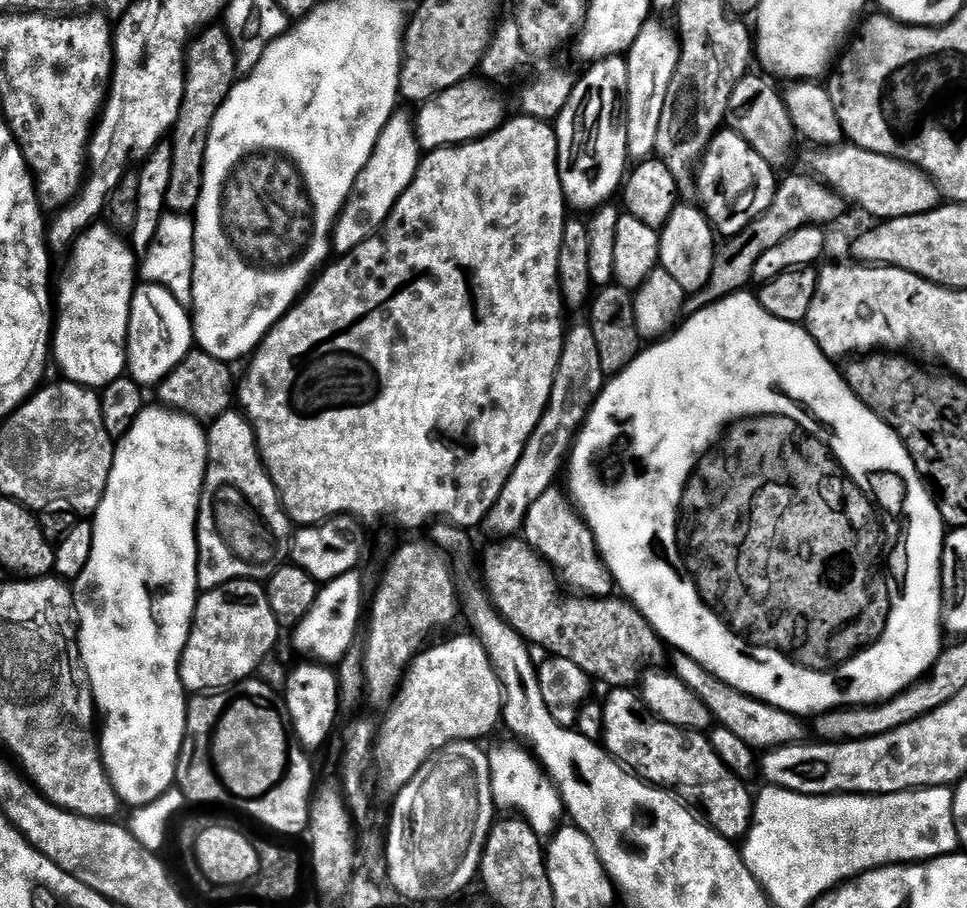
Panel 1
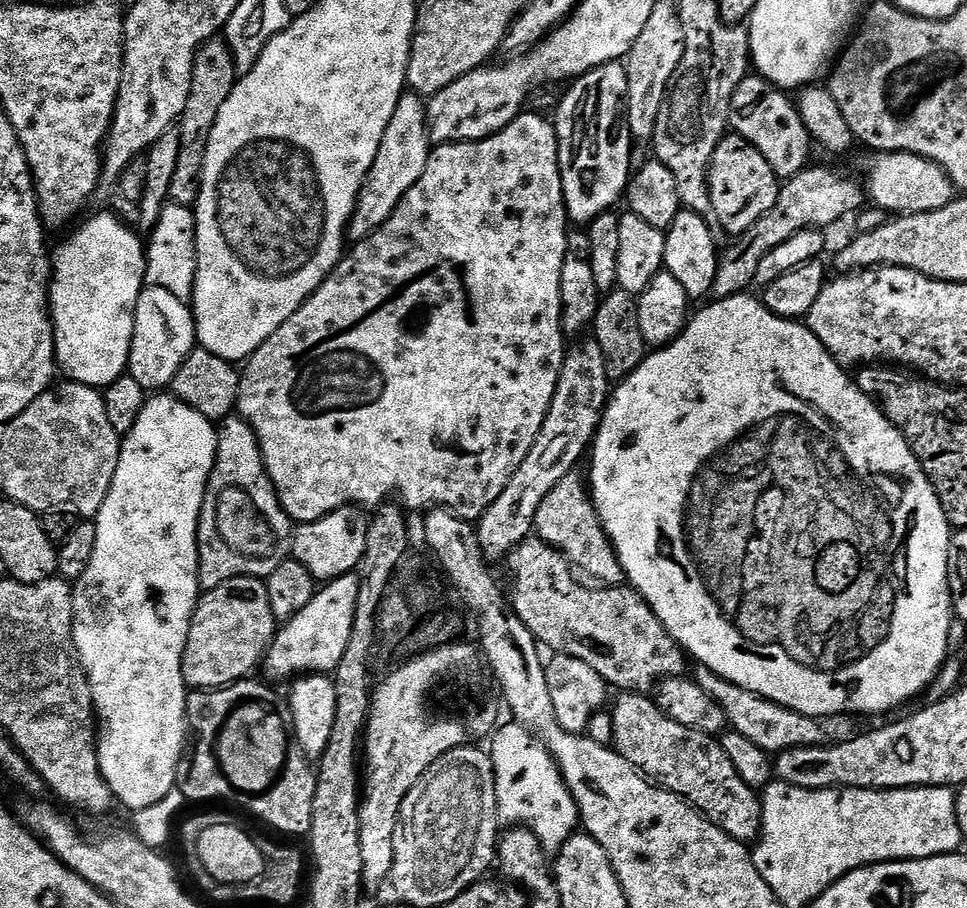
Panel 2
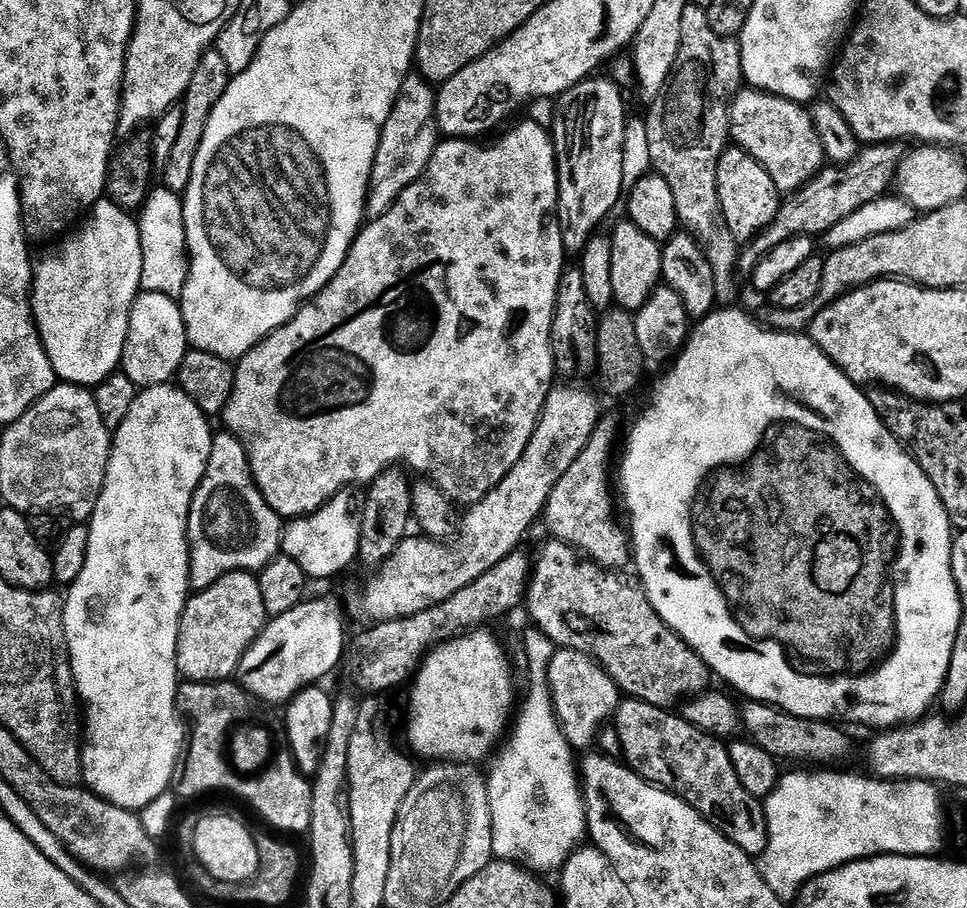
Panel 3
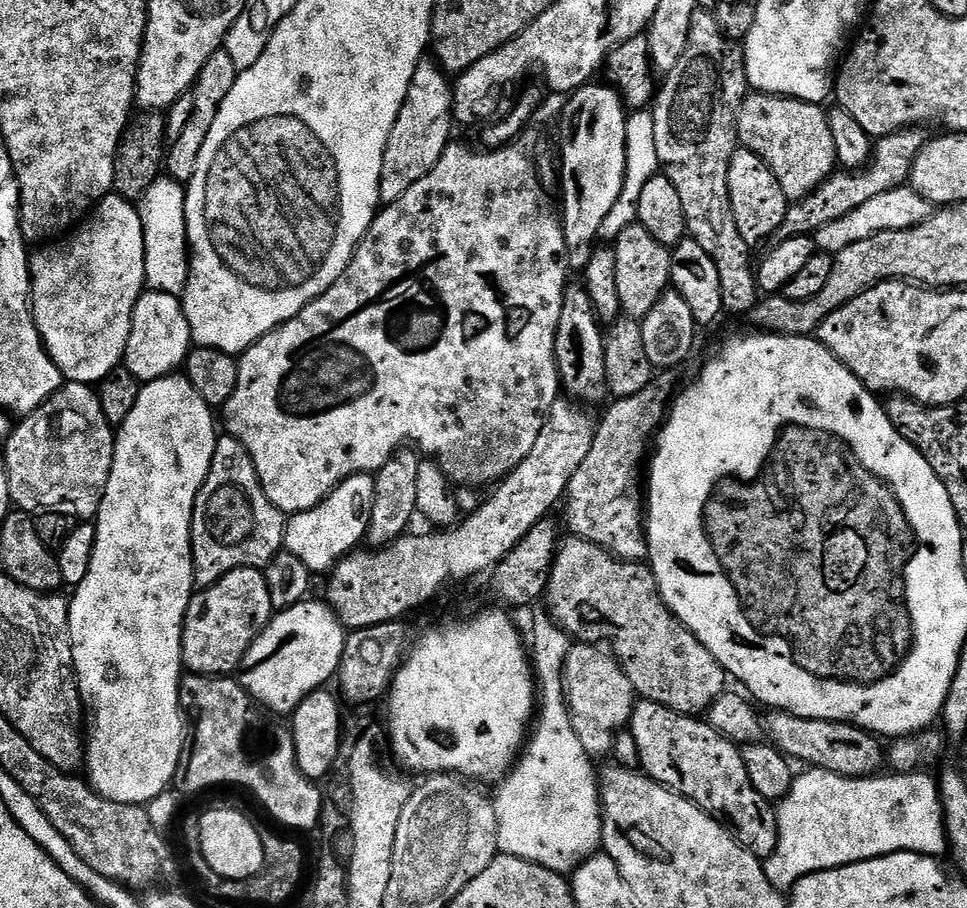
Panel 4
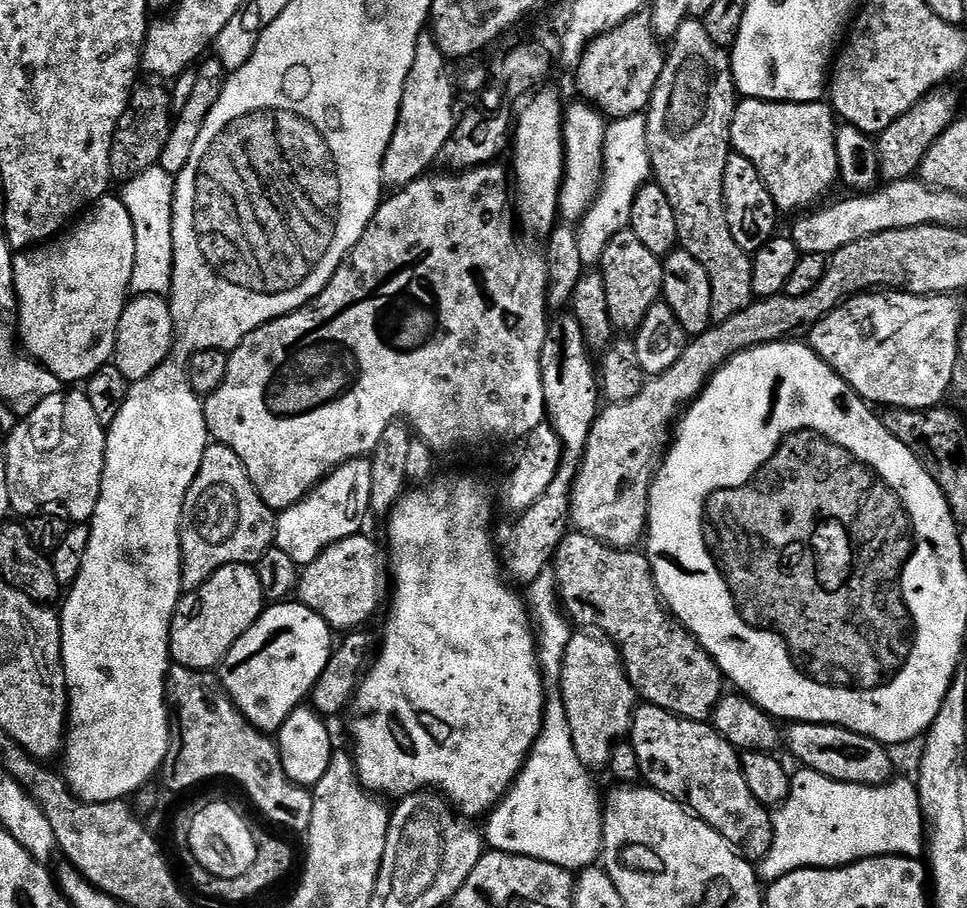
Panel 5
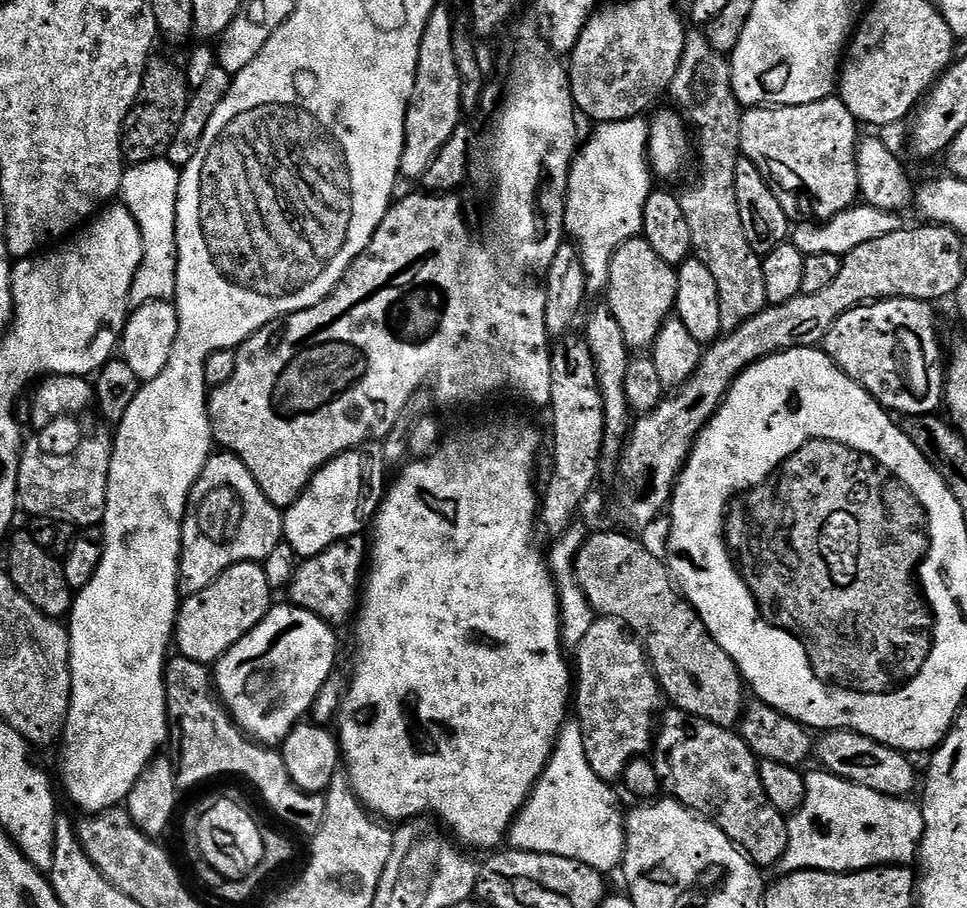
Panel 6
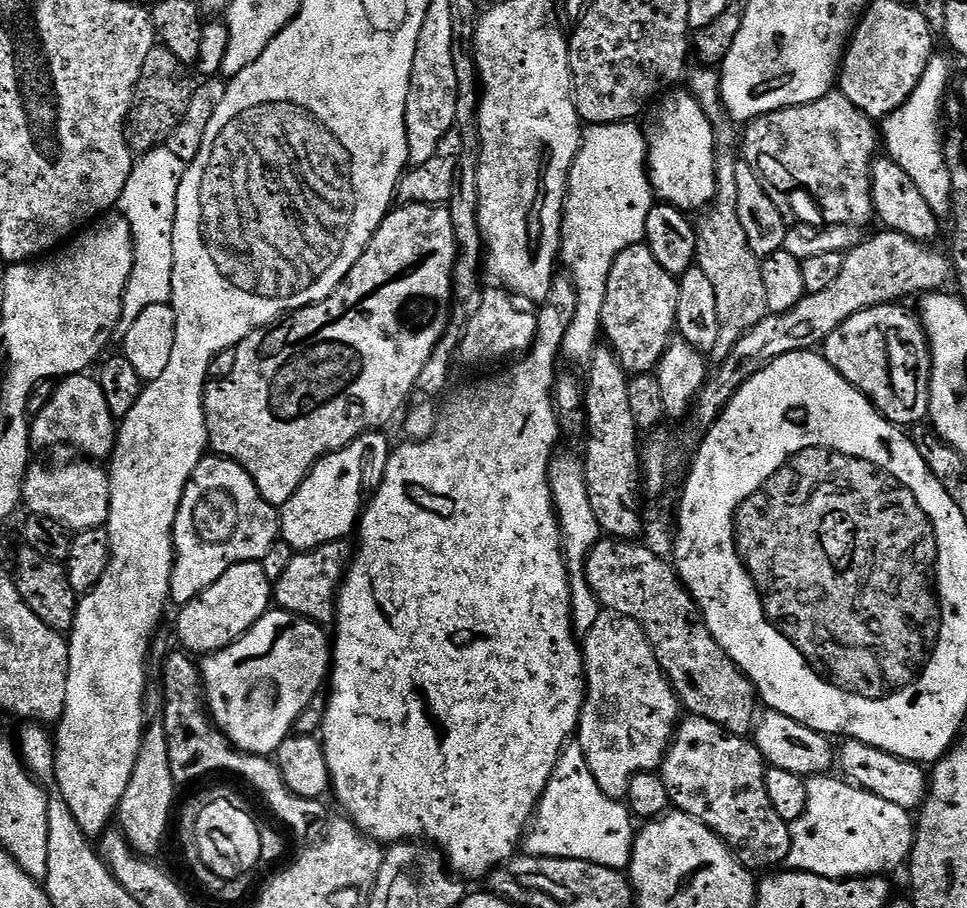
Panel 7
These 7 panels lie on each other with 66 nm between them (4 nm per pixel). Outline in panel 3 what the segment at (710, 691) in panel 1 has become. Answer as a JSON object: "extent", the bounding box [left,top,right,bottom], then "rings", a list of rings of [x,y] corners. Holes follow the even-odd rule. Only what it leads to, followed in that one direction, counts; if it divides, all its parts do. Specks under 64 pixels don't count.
{"extent":[742,702,852,766],"rings":[[[759,702],[745,703],[742,708],[743,731],[762,750],[766,750],[777,761],[784,760],[814,760],[832,766],[835,760],[844,760],[852,748],[852,740],[843,732],[843,727],[827,720],[807,720],[801,716],[791,716],[783,708],[775,704],[761,704]],[[746,705],[746,706],[745,706]],[[836,727],[836,728],[835,728]]]}

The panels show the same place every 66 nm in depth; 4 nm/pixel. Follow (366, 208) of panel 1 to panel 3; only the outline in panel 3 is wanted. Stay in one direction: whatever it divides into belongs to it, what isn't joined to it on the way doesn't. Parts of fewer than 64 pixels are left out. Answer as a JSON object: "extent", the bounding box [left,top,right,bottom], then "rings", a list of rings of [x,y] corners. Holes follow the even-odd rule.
{"extent":[366,74,438,217],"rings":[[[419,74],[403,77],[400,96],[392,107],[390,118],[380,135],[376,151],[376,165],[372,168],[372,182],[366,212],[369,217],[384,216],[416,179],[423,176],[438,143],[436,126],[437,89]]]}

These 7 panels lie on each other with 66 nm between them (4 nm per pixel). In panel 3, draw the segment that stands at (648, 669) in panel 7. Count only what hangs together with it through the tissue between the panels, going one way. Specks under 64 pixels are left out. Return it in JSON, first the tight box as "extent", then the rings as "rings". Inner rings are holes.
{"extent":[548,648,622,749],"rings":[[[560,648],[553,654],[548,670],[549,690],[552,692],[553,706],[556,717],[560,721],[566,739],[573,749],[588,748],[598,740],[598,733],[605,722],[611,721],[616,715],[616,709],[620,707],[622,693],[620,688],[610,678],[605,668],[600,667],[592,657],[582,654],[578,650]]]}

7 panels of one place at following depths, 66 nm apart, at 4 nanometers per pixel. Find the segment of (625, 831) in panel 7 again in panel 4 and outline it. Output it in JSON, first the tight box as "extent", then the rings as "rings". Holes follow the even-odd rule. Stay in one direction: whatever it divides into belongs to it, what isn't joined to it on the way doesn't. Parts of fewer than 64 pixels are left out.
{"extent":[494,666,601,876],"rings":[[[564,666],[533,668],[538,691],[534,725],[517,762],[499,781],[494,807],[494,843],[505,856],[532,861],[568,876],[601,841],[599,779],[591,757],[574,734],[564,698]]]}

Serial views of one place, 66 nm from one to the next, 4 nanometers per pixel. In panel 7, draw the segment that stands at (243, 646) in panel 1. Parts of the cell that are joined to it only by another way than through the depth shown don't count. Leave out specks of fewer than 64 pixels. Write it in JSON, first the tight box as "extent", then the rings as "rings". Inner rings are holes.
{"extent":[175,560,274,654],"rings":[[[251,560],[250,562],[235,564],[230,566],[230,570],[226,570],[226,574],[222,574],[222,578],[218,578],[218,582],[214,582],[206,590],[199,592],[191,602],[183,605],[177,611],[180,613],[176,616],[175,639],[180,639],[185,644],[181,645],[192,654],[197,654],[196,652],[200,652],[199,654],[217,652],[230,647],[235,640],[241,640],[270,611],[273,604],[274,584],[273,581],[266,578],[263,563]]]}

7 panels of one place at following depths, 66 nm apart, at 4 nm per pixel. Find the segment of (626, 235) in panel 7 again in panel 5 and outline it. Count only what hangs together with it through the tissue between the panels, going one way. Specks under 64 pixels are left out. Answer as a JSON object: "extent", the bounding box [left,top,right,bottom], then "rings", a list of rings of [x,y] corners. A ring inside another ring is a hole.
{"extent":[578,115,652,262],"rings":[[[643,115],[612,120],[604,139],[604,183],[596,201],[578,221],[582,258],[586,262],[604,260],[604,252],[612,239],[625,231],[632,222],[632,207],[641,188],[652,176],[652,158],[648,154],[648,121]]]}

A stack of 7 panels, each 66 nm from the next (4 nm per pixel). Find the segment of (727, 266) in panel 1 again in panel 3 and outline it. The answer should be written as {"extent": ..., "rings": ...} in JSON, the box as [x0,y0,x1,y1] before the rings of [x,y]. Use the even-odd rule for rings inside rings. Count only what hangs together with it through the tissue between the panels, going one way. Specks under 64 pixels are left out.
{"extent":[738,142,906,277],"rings":[[[889,142],[873,144],[857,151],[856,157],[847,162],[837,163],[836,168],[825,166],[820,173],[809,180],[803,188],[796,189],[781,203],[778,214],[769,228],[763,229],[760,235],[743,245],[738,256],[738,272],[741,277],[751,277],[753,270],[782,242],[795,236],[819,237],[819,232],[831,233],[832,227],[854,214],[854,210],[862,210],[866,202],[874,202],[885,195],[893,187],[896,172],[904,161],[906,148],[903,143]]]}

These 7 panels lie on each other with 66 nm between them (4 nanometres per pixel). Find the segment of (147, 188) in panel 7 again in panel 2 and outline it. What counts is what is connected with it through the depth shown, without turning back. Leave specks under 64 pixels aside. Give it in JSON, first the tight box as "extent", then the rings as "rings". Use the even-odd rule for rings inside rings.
{"extent":[146,203,198,302],"rings":[[[165,203],[160,210],[160,217],[151,229],[152,241],[146,244],[148,257],[147,283],[154,288],[161,288],[174,298],[185,302],[191,301],[192,287],[198,279],[196,260],[198,261],[198,229],[196,217],[191,207],[183,208],[180,204]]]}

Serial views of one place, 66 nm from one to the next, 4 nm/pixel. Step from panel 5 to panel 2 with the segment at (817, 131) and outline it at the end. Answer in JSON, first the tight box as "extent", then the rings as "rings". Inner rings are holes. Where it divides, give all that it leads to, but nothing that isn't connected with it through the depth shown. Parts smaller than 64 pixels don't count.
{"extent":[728,74,814,181],"rings":[[[749,74],[738,90],[734,90],[728,115],[731,131],[756,147],[781,181],[789,180],[809,167],[811,160],[808,159],[814,149],[812,135],[800,117],[800,109],[793,101],[792,104],[788,101],[788,96],[787,91],[777,90],[763,76]]]}

